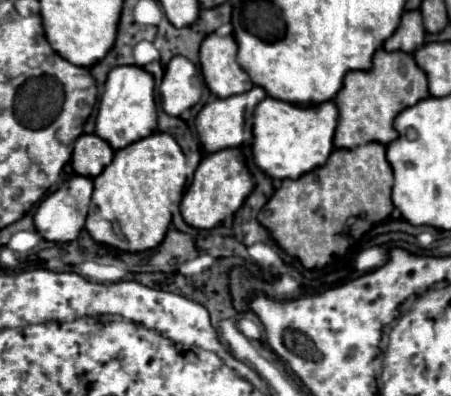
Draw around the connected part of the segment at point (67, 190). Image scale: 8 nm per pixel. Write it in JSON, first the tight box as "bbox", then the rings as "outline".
{"bbox":[34,175,92,241],"outline":[[[74,175],[66,185],[62,185],[60,189],[56,189],[54,193],[50,193],[38,207],[36,215],[34,215],[34,225],[36,231],[46,239],[46,241],[74,241],[80,233],[80,229],[84,227],[86,221],[86,213],[88,213],[88,205],[90,205],[90,197],[92,197],[92,179],[82,179],[82,175]]]}

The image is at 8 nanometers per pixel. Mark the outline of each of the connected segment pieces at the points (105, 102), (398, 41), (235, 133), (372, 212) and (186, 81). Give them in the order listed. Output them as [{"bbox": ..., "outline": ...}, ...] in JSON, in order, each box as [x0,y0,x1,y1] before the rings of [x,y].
[{"bbox":[96,65,156,151],"outline":[[[136,65],[114,67],[108,73],[104,93],[100,97],[98,117],[96,117],[96,135],[106,139],[114,151],[144,139],[156,131],[156,103],[154,103],[154,77]]]},{"bbox":[384,11,424,53],"outline":[[[406,11],[402,15],[402,23],[398,27],[398,31],[394,31],[394,35],[390,39],[386,39],[384,49],[386,51],[406,51],[406,53],[414,53],[422,43],[424,43],[424,25],[422,25],[422,15],[420,11]]]},{"bbox":[196,87,266,153],"outline":[[[252,87],[250,91],[246,91],[242,95],[232,95],[226,99],[214,99],[214,101],[206,103],[196,117],[196,131],[198,131],[198,139],[204,147],[204,151],[214,153],[220,149],[244,145],[252,137],[250,135],[250,119],[252,119],[254,107],[264,97],[266,97],[266,91],[262,87]]]},{"bbox":[258,143,394,269],"outline":[[[366,143],[356,149],[334,149],[328,163],[300,179],[284,179],[270,201],[262,207],[258,221],[272,233],[276,243],[290,255],[298,257],[306,269],[320,269],[342,257],[350,245],[344,233],[350,215],[364,217],[368,225],[384,221],[394,205],[390,199],[392,167],[386,161],[382,143]]]},{"bbox":[160,55,204,117],"outline":[[[176,55],[166,65],[166,73],[160,84],[162,107],[168,115],[178,117],[200,101],[204,87],[202,73],[182,55]]]}]

